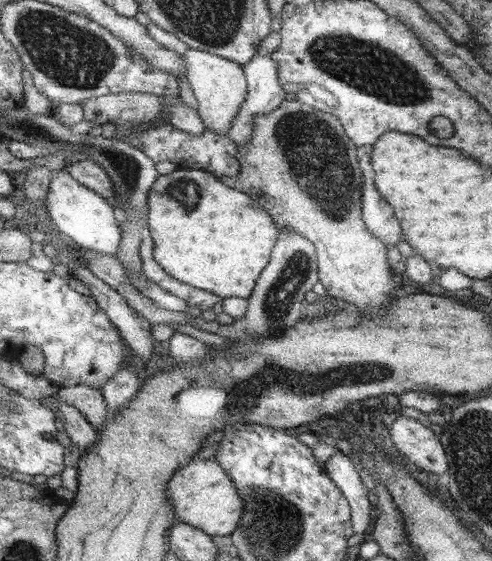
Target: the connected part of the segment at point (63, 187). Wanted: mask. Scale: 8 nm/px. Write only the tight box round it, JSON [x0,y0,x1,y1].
[46,169,124,255]

